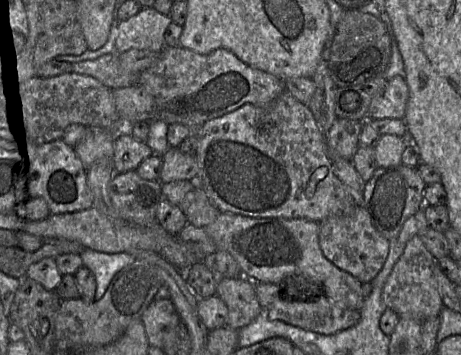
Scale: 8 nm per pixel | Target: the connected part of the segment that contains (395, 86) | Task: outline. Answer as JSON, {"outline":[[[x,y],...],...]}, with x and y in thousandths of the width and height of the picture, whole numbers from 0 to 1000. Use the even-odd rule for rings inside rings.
{"outline":[[[857,214],[842,225],[833,262],[813,273],[798,310],[803,335],[874,335],[887,279],[887,248],[879,223]]]}

